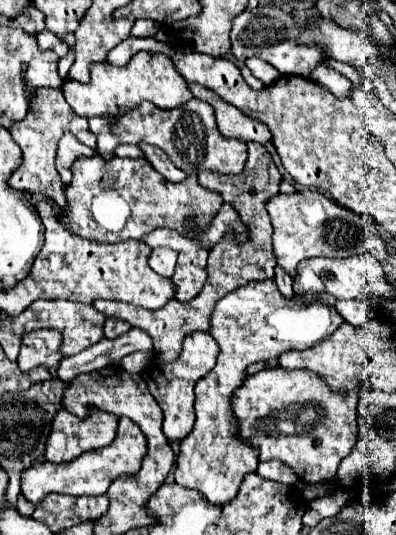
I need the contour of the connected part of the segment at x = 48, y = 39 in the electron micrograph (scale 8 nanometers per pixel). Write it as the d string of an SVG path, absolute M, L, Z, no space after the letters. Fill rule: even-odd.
M43 29L43 31L37 35L37 39L39 39L39 47L43 47L43 49L53 49L59 57L63 57L63 55L69 53L69 47L67 47L57 35L53 35L53 33L47 31L47 29Z

